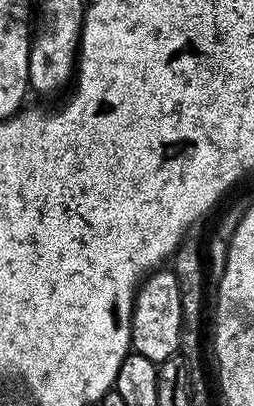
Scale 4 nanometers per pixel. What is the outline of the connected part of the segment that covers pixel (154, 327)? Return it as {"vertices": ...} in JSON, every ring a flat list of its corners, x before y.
{"vertices":[[174,270,152,271,135,293,135,308,131,314,131,351,141,357,149,357,149,361,158,365,176,354,182,341,181,285,177,285]]}

